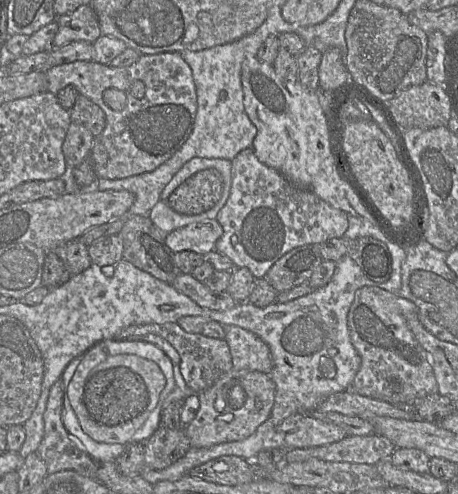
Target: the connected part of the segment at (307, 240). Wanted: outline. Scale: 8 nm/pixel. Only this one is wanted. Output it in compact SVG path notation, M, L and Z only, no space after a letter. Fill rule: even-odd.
M251 147L242 150L231 160L231 173L230 194L216 216L223 234L216 241L214 250L228 257L235 268L248 268L255 279L263 278L272 265L292 249L340 238L348 228L347 213L332 207L310 190L293 185L278 171L259 162Z

